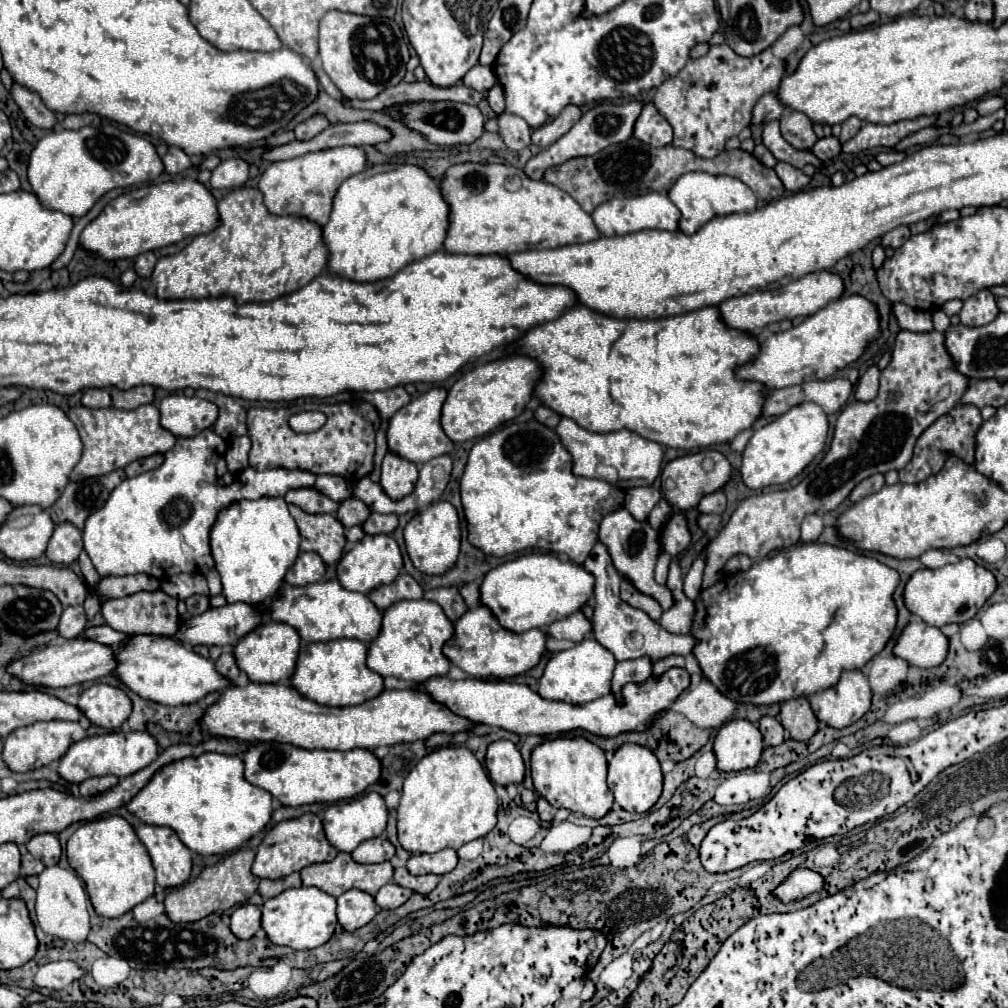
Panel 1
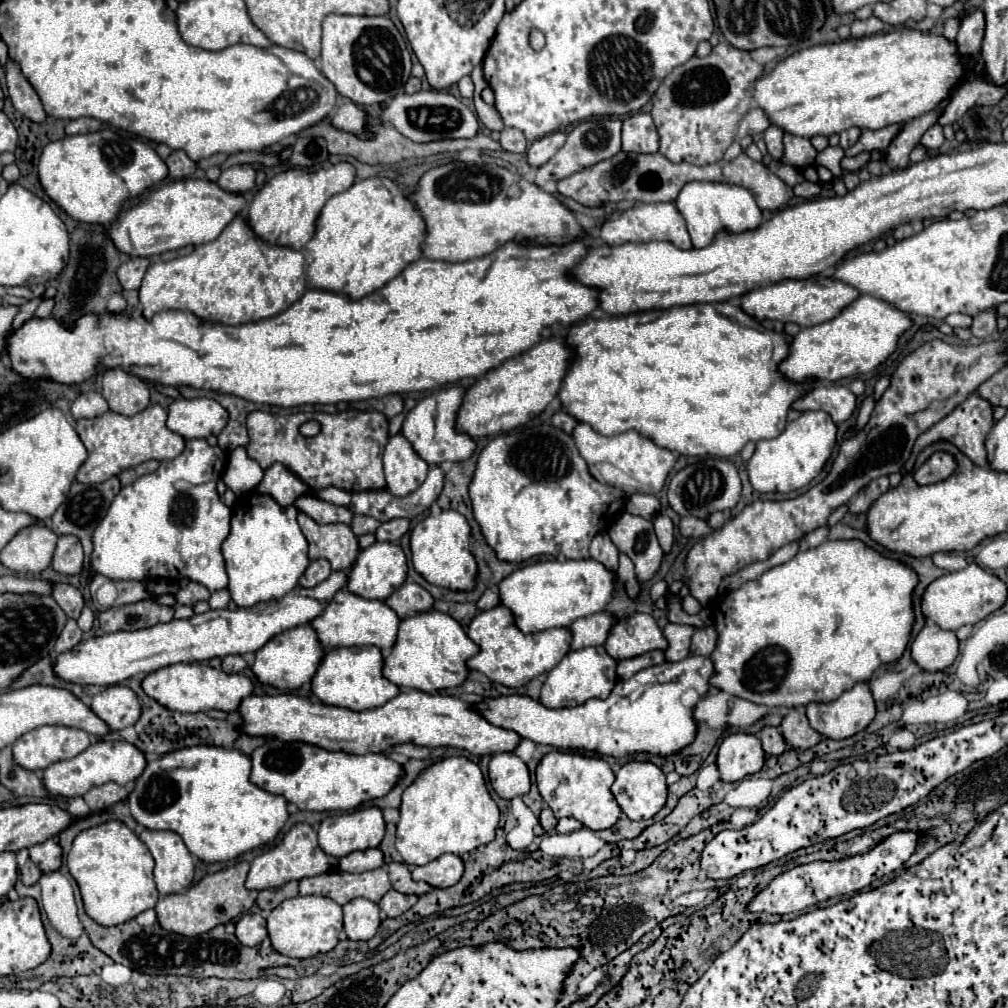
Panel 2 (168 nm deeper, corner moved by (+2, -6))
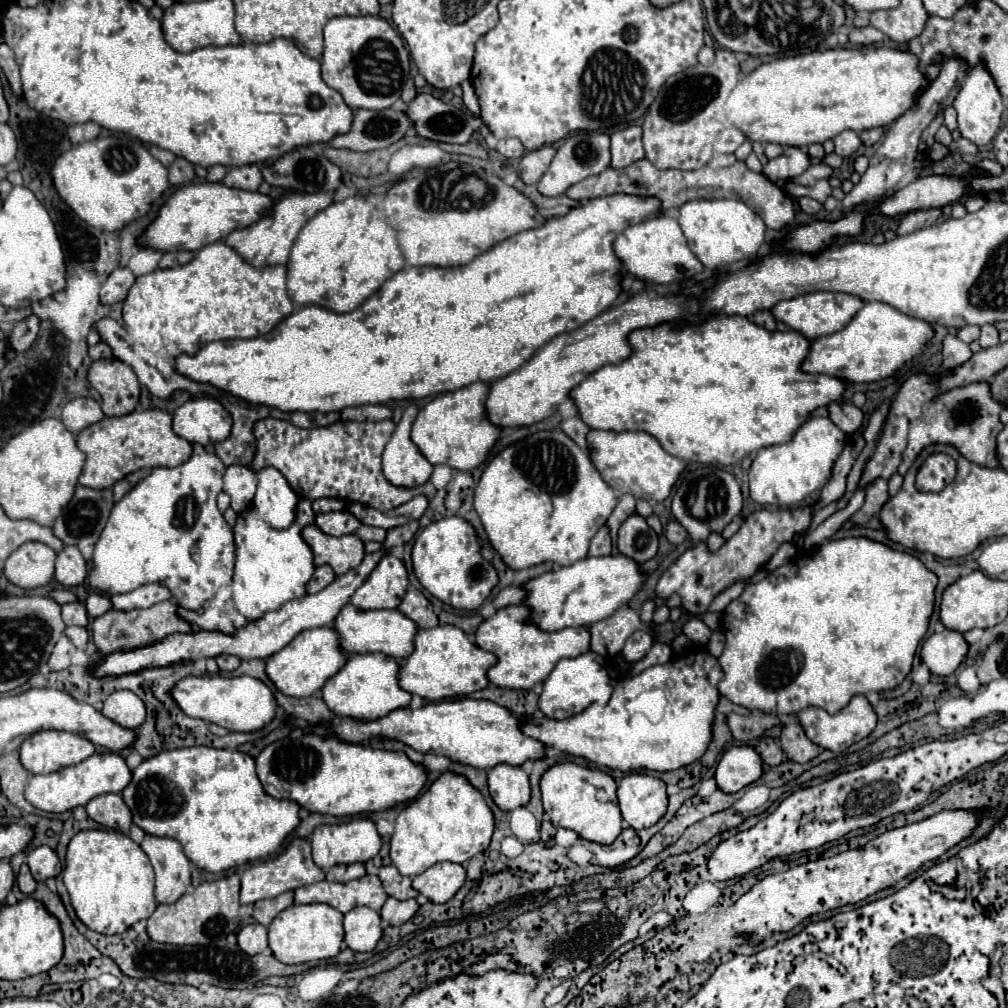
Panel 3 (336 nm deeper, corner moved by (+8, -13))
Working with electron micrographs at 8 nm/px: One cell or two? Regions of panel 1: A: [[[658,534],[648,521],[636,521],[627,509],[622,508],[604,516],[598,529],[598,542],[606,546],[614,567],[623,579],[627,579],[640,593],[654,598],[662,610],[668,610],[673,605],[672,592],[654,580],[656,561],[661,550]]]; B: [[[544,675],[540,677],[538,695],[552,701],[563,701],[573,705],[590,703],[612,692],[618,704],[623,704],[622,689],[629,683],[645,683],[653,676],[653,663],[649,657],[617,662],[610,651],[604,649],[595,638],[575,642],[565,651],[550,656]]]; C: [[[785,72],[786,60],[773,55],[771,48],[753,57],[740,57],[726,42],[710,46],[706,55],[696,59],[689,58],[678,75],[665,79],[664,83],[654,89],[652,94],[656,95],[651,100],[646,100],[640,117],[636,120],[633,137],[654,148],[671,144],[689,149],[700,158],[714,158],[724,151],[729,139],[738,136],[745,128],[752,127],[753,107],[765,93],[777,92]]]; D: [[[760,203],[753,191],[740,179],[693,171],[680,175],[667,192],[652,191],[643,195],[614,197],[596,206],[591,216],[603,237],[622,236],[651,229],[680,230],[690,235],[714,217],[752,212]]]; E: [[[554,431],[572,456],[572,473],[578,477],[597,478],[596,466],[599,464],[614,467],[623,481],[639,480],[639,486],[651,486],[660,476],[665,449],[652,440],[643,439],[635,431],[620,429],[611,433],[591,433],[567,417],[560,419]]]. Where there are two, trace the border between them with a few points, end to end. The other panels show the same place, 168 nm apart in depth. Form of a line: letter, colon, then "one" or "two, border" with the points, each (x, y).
A: one
B: two, border (616, 661), (610, 681), (611, 691)
C: two, border (651, 100), (652, 104), (672, 129), (671, 143)
D: two, border (667, 192), (669, 200), (680, 213), (677, 220), (678, 229)
E: one

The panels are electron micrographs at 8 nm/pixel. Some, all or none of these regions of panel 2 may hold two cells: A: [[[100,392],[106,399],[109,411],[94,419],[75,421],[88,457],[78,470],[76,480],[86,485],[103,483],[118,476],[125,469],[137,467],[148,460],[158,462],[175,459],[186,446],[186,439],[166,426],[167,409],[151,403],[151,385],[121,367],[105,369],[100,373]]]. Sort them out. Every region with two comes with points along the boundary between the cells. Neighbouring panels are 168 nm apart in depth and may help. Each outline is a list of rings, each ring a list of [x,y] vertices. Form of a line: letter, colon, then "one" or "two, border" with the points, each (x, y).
A: two, border (151, 403), (139, 412), (129, 416), (113, 410), (109, 411)

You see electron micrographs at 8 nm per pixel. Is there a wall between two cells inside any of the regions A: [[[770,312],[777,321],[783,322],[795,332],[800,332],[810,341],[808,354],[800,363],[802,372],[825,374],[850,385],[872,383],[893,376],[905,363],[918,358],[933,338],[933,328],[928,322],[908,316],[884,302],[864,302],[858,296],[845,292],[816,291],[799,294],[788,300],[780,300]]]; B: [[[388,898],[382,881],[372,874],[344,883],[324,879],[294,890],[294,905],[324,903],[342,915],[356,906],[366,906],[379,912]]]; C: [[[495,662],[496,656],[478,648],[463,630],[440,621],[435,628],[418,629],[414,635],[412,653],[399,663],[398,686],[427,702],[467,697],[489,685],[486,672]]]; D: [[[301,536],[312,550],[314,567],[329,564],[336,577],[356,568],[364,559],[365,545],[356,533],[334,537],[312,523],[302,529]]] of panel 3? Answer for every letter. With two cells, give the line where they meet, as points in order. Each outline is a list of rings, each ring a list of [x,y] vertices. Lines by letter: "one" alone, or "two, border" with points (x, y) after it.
A: two, border (864, 302), (860, 309), (840, 329), (810, 341)
B: one
C: one
D: one

